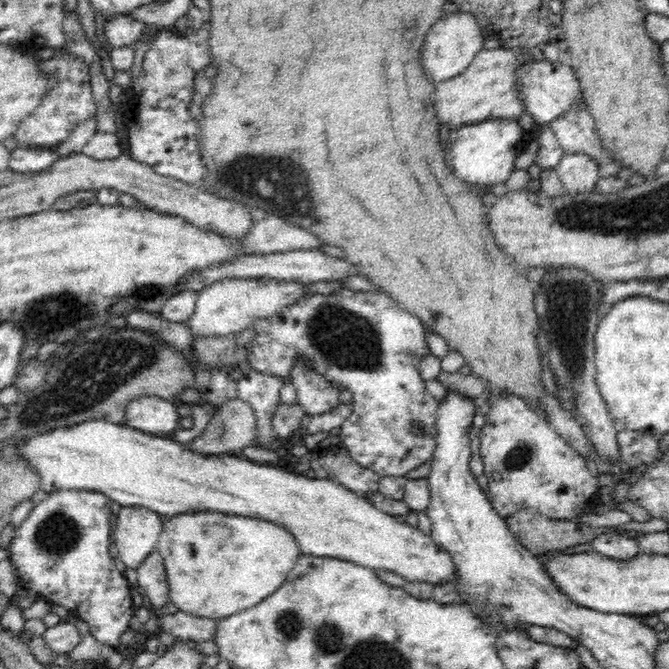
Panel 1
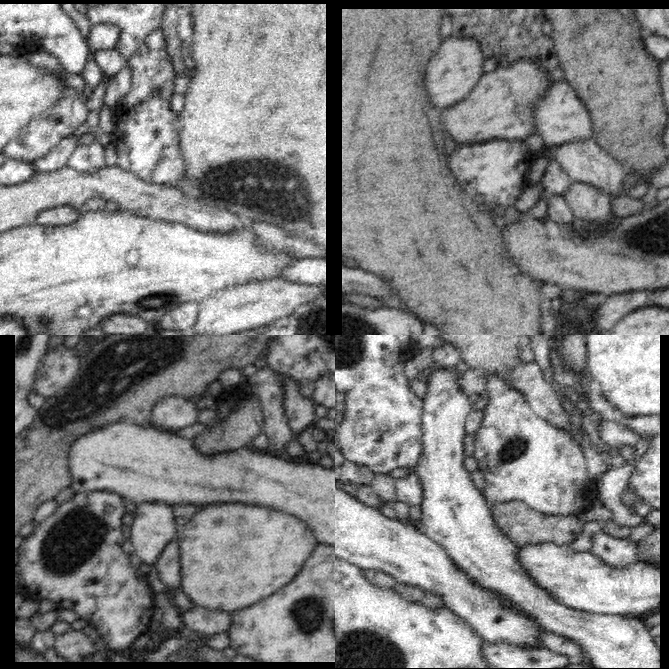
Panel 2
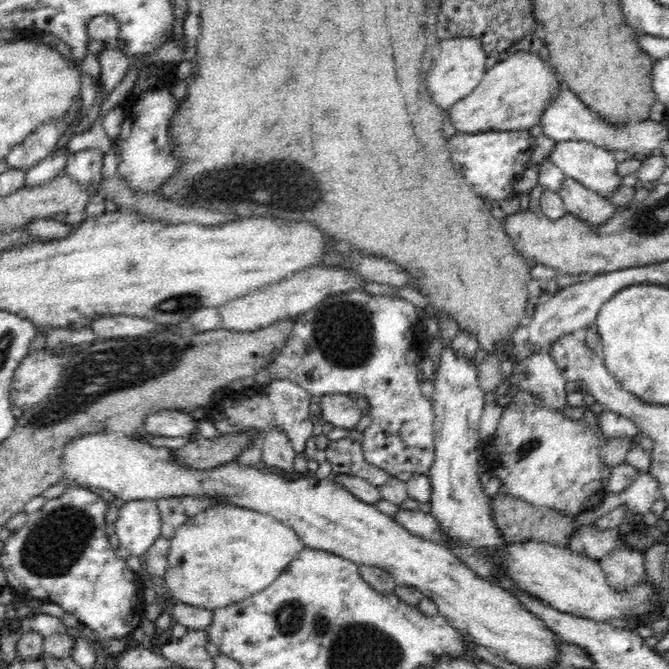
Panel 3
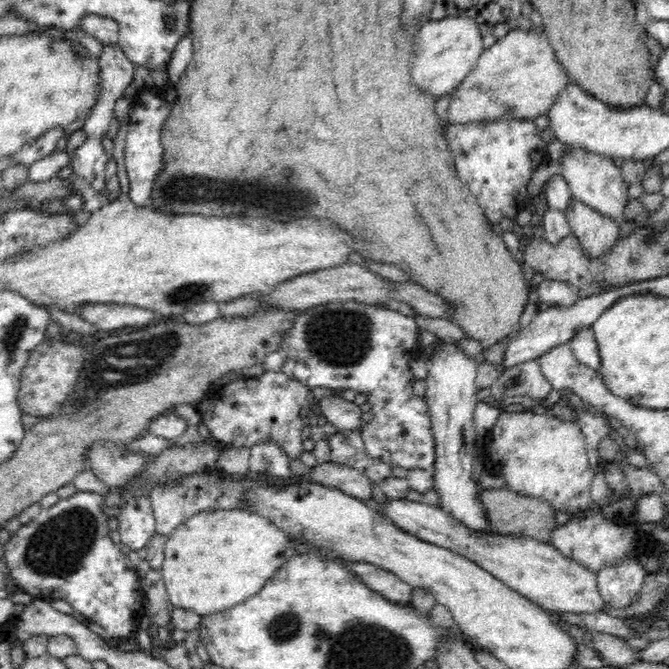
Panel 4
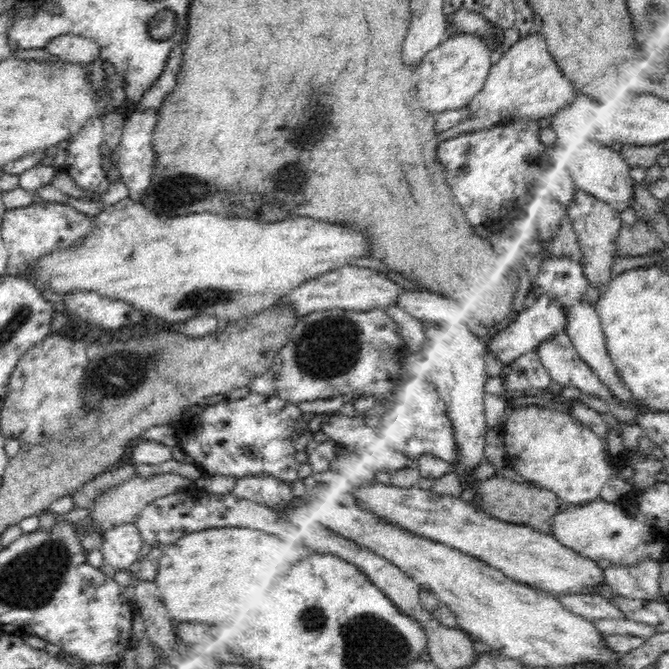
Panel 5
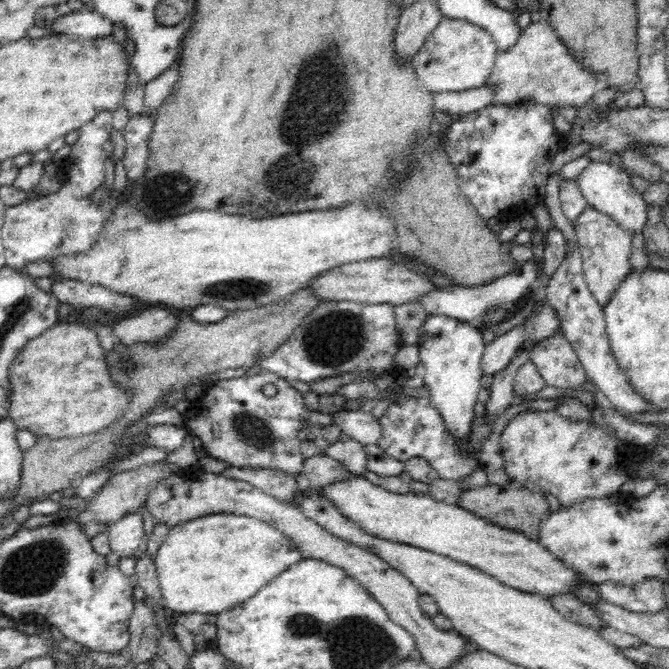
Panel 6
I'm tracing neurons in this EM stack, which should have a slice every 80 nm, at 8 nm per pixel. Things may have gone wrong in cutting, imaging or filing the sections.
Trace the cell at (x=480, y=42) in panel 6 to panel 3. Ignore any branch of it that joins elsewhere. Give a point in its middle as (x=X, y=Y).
(x=460, y=67)

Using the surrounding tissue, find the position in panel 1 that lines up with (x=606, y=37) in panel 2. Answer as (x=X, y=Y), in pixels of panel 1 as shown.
(x=612, y=16)

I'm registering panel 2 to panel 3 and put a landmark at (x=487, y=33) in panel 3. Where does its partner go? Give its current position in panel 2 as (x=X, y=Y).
(x=490, y=31)

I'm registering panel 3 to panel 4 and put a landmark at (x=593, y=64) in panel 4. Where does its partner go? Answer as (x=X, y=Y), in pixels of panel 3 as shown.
(x=595, y=77)

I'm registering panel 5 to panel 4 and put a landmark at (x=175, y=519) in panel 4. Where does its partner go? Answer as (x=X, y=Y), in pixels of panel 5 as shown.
(x=168, y=538)

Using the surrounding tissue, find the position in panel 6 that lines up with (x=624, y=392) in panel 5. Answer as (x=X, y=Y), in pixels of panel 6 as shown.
(x=626, y=396)

